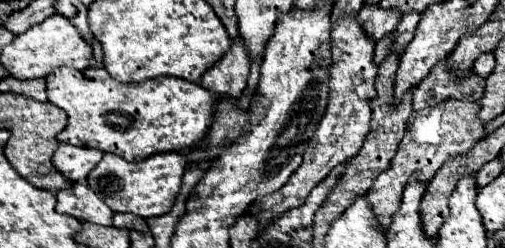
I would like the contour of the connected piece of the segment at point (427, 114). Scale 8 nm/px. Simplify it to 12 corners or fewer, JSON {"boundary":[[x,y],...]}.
{"boundary":[[478,102],[410,114],[390,168],[368,192],[388,228],[404,186],[484,136]]}

